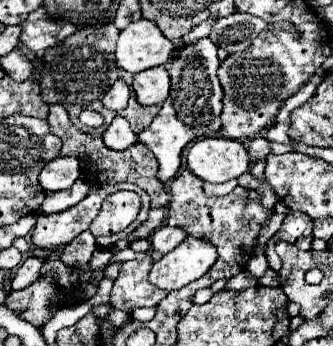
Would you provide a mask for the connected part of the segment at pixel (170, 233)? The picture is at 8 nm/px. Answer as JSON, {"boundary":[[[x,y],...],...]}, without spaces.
{"boundary":[[[161,226],[153,232],[151,236],[151,244],[153,244],[153,250],[155,252],[161,252],[161,254],[167,254],[171,252],[175,246],[179,246],[183,240],[185,240],[185,230],[179,230],[179,228],[173,228],[173,226]]]}

